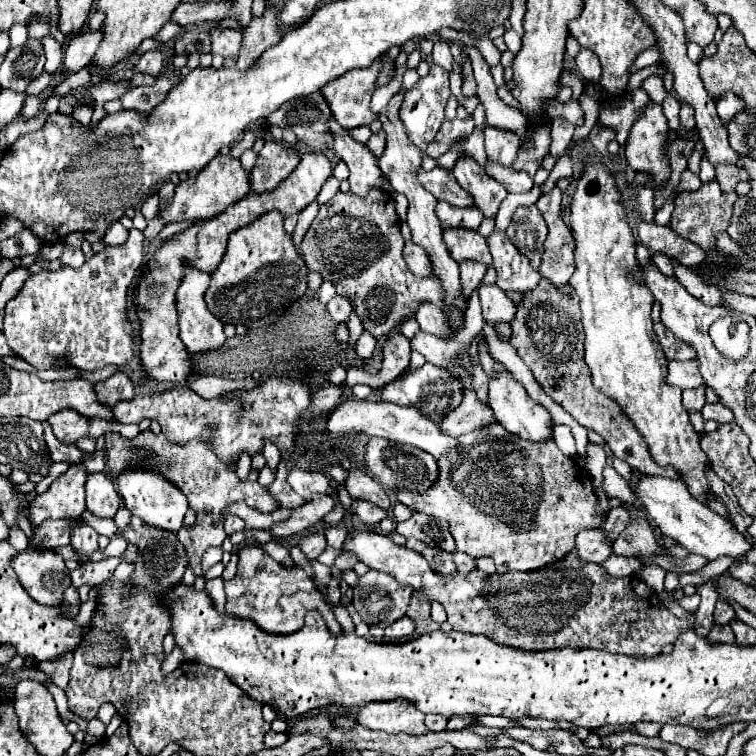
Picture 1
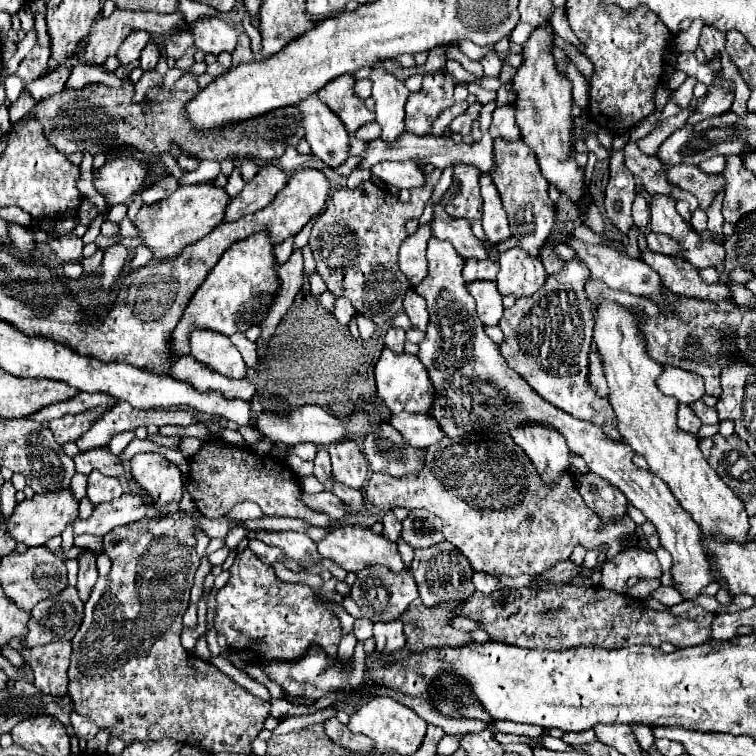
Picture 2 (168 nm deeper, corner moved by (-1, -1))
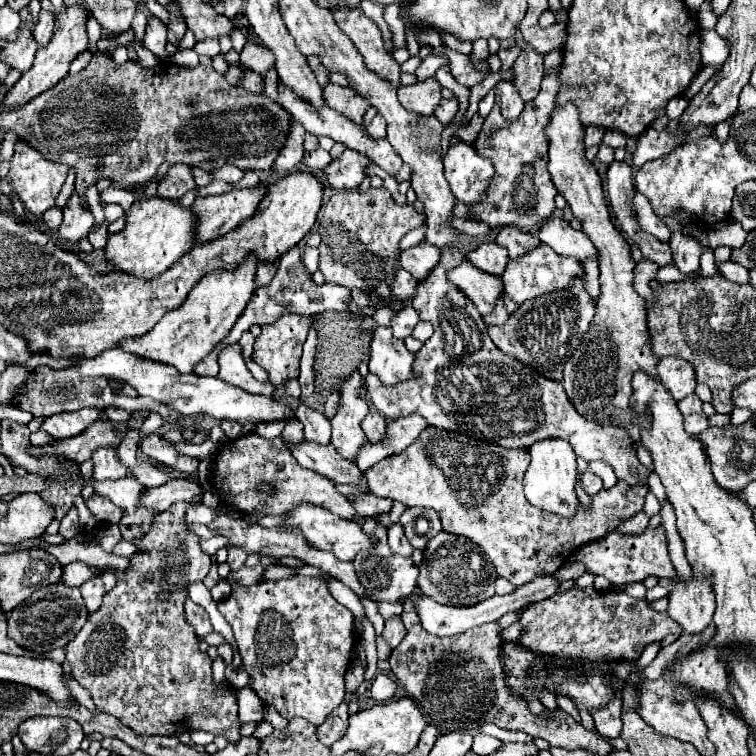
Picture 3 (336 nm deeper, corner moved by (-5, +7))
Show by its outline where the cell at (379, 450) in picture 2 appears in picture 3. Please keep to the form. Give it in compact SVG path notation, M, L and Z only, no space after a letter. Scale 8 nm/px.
M372 410L364 420L362 420L362 430L366 434L366 438L372 444L378 444L384 440L386 436L386 418L382 414L378 414L376 410Z

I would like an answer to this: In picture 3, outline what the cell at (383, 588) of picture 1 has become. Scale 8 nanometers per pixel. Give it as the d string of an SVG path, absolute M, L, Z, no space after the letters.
M376 528L372 532L380 542L376 548L370 548L370 550L362 550L362 554L358 554L354 558L354 568L356 568L356 576L360 580L360 584L364 586L366 594L378 602L378 600L384 600L384 602L400 602L404 596L410 596L416 588L416 578L418 578L418 566L412 562L412 558L404 558L404 556L398 556L390 550L388 546L388 540L386 540L386 528Z

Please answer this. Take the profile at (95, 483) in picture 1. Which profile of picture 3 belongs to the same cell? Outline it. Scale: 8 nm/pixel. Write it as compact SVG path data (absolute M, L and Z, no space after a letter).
M98 448L92 454L94 460L94 480L102 482L102 480L118 480L122 476L128 474L126 466L122 466L116 456L114 456L114 448Z

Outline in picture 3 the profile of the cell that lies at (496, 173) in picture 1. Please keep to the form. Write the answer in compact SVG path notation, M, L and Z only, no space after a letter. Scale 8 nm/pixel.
M348 148L338 160L332 160L332 164L324 168L326 182L336 190L354 190L366 178L368 166L370 160L366 160L362 152L352 152Z

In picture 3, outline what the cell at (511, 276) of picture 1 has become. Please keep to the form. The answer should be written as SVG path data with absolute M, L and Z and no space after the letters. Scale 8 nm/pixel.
M540 244L538 248L534 248L534 252L528 252L517 259L510 260L501 279L503 281L505 294L517 304L522 304L524 300L536 298L536 296L540 296L540 294L566 288L576 274L578 274L580 278L584 278L582 264L580 264L576 258L558 256L550 246Z

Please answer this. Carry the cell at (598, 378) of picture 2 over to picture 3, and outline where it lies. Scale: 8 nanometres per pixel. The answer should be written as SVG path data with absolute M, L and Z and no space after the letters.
M562 104L562 108L556 106L550 114L546 136L548 172L558 192L566 198L574 218L580 220L584 234L594 242L600 264L600 296L596 302L596 314L590 322L588 332L582 334L580 348L564 366L562 386L570 402L582 416L614 422L626 428L634 442L640 442L640 430L650 426L650 418L636 416L636 412L628 406L628 400L632 396L630 380L636 370L644 370L650 376L658 378L658 358L650 350L650 338L646 328L646 302L632 288L634 260L630 258L630 246L610 220L596 166L586 160L584 128L582 124L578 124L578 108L574 108L574 104Z

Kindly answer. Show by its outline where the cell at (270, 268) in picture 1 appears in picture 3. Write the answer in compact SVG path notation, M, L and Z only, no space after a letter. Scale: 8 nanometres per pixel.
M246 256L246 260L234 270L214 270L206 274L190 290L188 298L178 310L170 312L170 316L164 316L148 334L140 338L122 340L120 348L126 352L134 352L142 358L174 366L182 374L192 372L194 364L198 364L202 356L210 354L214 346L230 334L232 326L246 310L246 304L254 294L256 266L258 260L254 260L254 256Z

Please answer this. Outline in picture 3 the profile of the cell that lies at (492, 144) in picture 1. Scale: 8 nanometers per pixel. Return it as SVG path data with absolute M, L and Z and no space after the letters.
M500 82L498 92L500 92L500 112L502 112L502 116L506 120L518 118L522 108L524 108L524 100L518 96L516 88L510 82Z

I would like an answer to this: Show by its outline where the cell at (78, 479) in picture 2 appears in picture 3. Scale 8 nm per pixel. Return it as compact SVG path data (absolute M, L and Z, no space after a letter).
M72 506L70 512L62 518L62 522L60 522L60 534L66 540L70 540L72 536L78 534L78 510L76 510L76 506Z

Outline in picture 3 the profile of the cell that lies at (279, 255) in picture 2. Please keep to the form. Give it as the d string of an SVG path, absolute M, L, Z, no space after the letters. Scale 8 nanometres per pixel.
M274 260L274 264L260 264L256 270L256 288L268 284L274 278L276 270L278 270L278 260Z

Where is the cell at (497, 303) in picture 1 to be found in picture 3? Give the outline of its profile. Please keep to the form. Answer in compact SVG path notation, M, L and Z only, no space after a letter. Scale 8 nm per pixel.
M468 260L448 274L448 280L456 284L480 310L482 316L494 310L498 296L502 294L502 280L474 268Z

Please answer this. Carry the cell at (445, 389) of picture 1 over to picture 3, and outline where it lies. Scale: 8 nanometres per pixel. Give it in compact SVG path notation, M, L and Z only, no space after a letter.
M380 326L370 346L370 372L380 378L382 384L394 386L414 378L414 354L404 346L404 340L392 338L390 328Z

